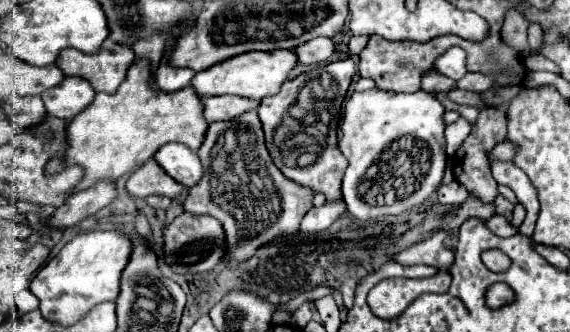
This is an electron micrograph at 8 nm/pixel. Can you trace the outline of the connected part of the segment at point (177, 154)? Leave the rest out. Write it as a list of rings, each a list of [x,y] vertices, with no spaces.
[[[164,144],[154,160],[166,170],[168,176],[172,176],[176,182],[180,182],[186,188],[192,188],[200,182],[204,170],[202,170],[202,162],[198,158],[196,152],[192,152],[186,144]]]

